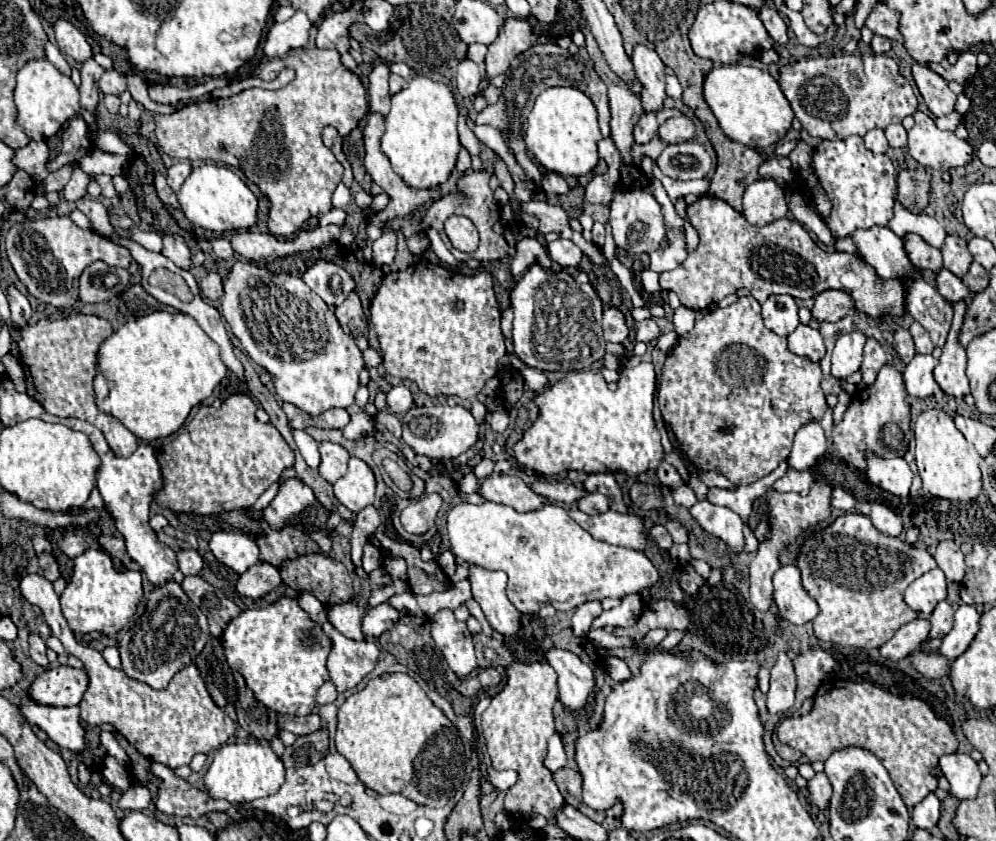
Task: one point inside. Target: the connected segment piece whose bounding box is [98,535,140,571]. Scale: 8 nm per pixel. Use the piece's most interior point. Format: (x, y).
(115, 546)

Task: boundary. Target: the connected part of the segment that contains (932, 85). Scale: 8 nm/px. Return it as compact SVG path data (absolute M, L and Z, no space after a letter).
M918 63L912 67L912 75L914 75L914 81L916 81L920 95L924 97L928 109L936 117L954 111L956 93L952 93L948 89L948 83L940 75L930 71L926 65L918 65Z

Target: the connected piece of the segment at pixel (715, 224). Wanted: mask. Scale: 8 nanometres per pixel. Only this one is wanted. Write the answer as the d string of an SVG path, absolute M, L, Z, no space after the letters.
M708 193L686 207L686 219L698 231L700 243L680 267L660 273L660 287L664 291L674 291L680 303L692 311L710 309L738 289L748 289L758 303L764 303L772 293L812 299L826 289L842 289L852 295L858 311L874 319L884 313L904 313L906 291L902 281L880 279L860 257L820 249L798 221L780 219L770 225L756 227L728 203Z

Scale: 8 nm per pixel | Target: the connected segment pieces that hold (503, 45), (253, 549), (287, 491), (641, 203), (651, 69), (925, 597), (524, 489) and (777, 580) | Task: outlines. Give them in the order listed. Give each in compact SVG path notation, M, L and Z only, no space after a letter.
M506 19L502 33L498 39L488 45L488 55L486 55L486 79L482 79L480 91L476 95L482 95L484 89L490 85L488 81L496 75L502 75L508 71L510 61L520 53L526 51L528 47L534 45L536 35L532 33L530 25L522 19Z
M218 531L212 533L212 539L208 541L212 555L234 569L236 573L244 573L248 567L256 565L258 559L258 545L244 533L226 533Z
M298 477L290 479L280 487L280 493L276 495L276 499L262 511L264 521L272 529L282 529L284 525L292 523L294 509L308 509L314 503L316 503L316 497L312 489Z
M642 189L616 193L612 203L610 203L608 223L612 227L612 235L614 235L616 245L626 249L628 253L638 253L638 255L640 253L650 253L650 251L660 247L660 243L664 241L664 235L666 235L660 205L656 203L656 199L650 193L646 193Z
M636 45L632 51L632 63L634 63L634 71L638 81L642 83L642 107L646 113L650 111L660 111L662 109L662 101L666 99L664 93L664 63L662 59L656 55L656 51L652 51L646 45Z
M932 569L918 577L914 583L908 585L904 593L904 601L918 611L922 617L928 617L936 603L946 599L946 577L940 569Z
M490 475L486 477L480 487L478 493L482 493L482 497L486 501L494 501L494 503L502 503L514 509L540 509L546 499L536 495L522 479L518 477L510 477L510 475Z
M782 565L774 573L774 601L780 617L794 625L804 625L818 615L818 603L804 591L796 565Z

